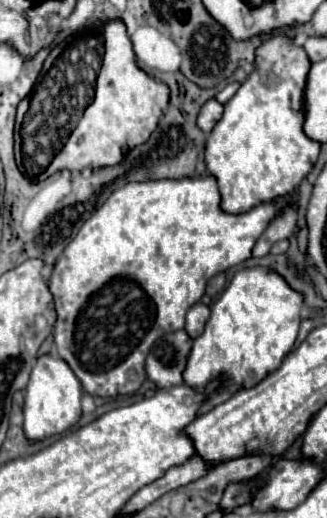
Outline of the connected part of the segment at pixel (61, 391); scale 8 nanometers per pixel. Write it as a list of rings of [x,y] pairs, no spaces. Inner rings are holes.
[[[43,355],[37,359],[31,379],[27,383],[27,395],[25,395],[25,421],[23,431],[25,437],[31,443],[49,439],[53,435],[61,435],[63,431],[77,425],[81,419],[81,383],[75,377],[75,373],[69,369],[69,365],[53,355]]]

